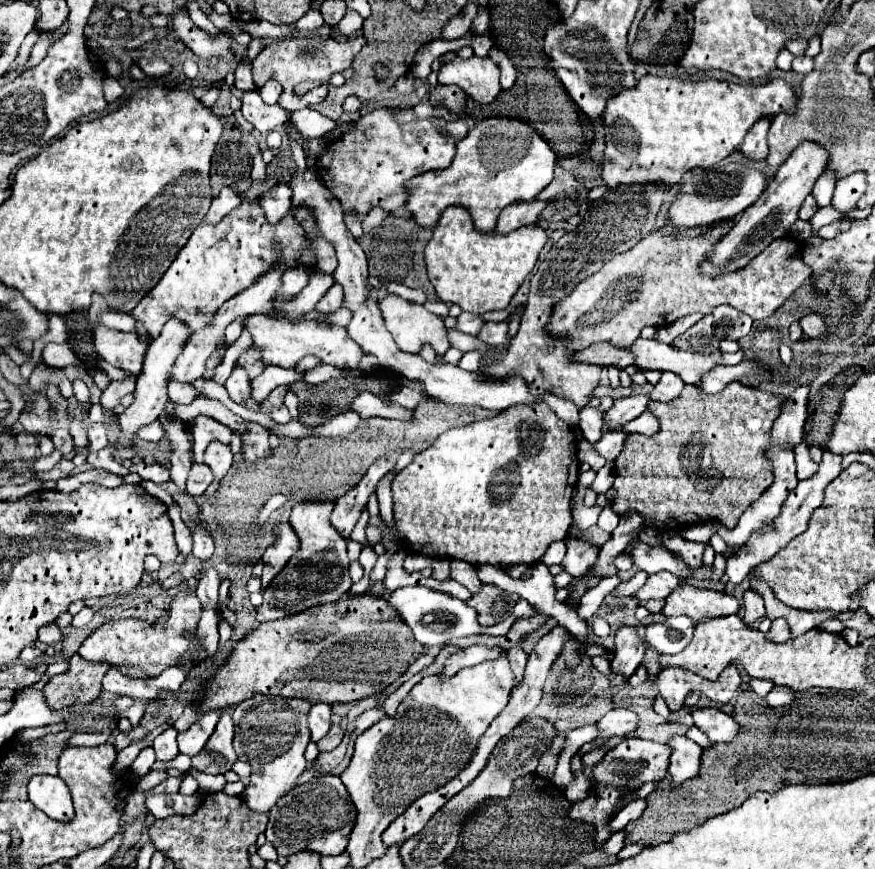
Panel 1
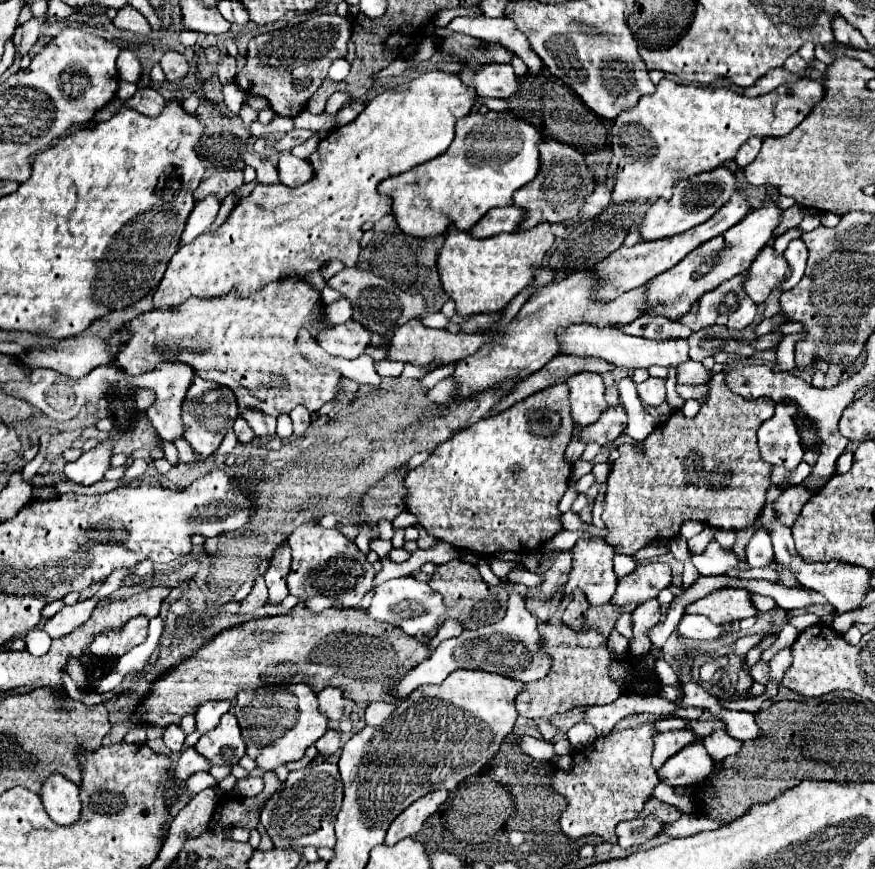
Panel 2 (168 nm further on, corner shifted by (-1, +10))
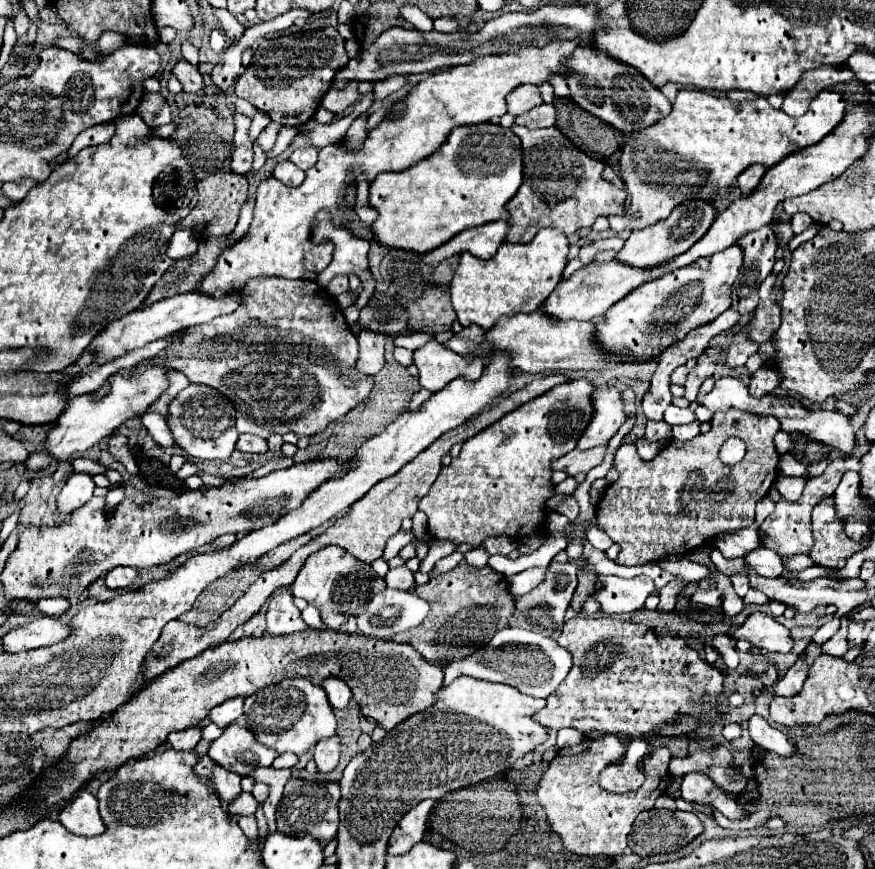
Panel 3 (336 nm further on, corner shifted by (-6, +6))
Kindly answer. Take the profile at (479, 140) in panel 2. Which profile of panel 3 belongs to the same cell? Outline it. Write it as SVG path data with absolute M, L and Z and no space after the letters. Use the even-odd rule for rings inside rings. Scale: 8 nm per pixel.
M479 123L467 127L455 127L447 137L443 149L413 165L403 173L381 173L369 185L369 205L379 211L379 219L373 223L373 235L385 247L407 249L415 253L427 253L453 239L463 229L471 229L495 219L507 219L507 201L517 193L523 183L523 147L511 129L495 123Z

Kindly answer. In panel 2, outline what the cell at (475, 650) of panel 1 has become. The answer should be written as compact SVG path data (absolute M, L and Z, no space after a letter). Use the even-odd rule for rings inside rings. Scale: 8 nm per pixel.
M508 575L500 577L500 583L504 585L504 589L508 593L506 617L494 625L484 625L476 631L462 631L462 635L442 641L430 659L422 661L414 669L410 669L410 673L406 673L406 677L394 689L394 693L392 693L394 697L404 699L422 685L442 683L456 669L482 669L482 671L506 675L520 683L534 683L548 675L552 657L542 649L542 637L536 629L536 617L526 611L522 597L508 587L512 583Z

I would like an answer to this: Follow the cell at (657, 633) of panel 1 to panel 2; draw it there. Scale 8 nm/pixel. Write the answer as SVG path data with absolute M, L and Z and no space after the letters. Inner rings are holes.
M684 615L678 631L682 637L688 639L698 639L698 641L714 641L722 635L726 635L726 629L722 629L722 625L714 625L708 617L702 615Z

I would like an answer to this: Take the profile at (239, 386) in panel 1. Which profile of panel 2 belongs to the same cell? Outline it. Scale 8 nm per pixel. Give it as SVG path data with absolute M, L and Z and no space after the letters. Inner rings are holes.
M248 411L244 415L244 419L256 437L272 437L276 433L276 419L270 415L264 415L258 411Z

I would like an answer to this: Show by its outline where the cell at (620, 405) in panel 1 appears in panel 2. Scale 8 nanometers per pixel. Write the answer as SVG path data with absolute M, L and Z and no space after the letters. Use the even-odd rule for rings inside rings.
M618 405L616 409L610 407L602 413L600 421L596 421L594 425L588 425L584 429L584 433L580 433L580 441L598 443L604 447L610 441L614 441L616 437L620 437L624 429L626 429L626 411L622 409L622 405Z

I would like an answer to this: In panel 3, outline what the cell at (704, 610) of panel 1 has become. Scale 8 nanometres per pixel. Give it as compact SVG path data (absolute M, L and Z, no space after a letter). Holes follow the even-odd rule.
M761 611L751 613L739 627L729 625L729 633L733 639L747 639L751 641L751 645L767 651L787 653L793 647L793 637L789 629Z

